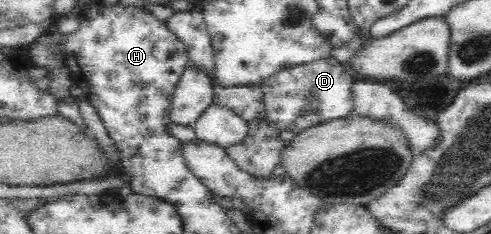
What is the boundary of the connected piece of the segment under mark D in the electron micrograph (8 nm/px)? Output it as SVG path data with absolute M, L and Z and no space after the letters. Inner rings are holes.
M330 57L283 69L260 85L263 91L265 118L276 124L276 129L293 131L296 134L324 122L347 119L354 109L353 85L355 80L355 76L348 72L341 62Z

